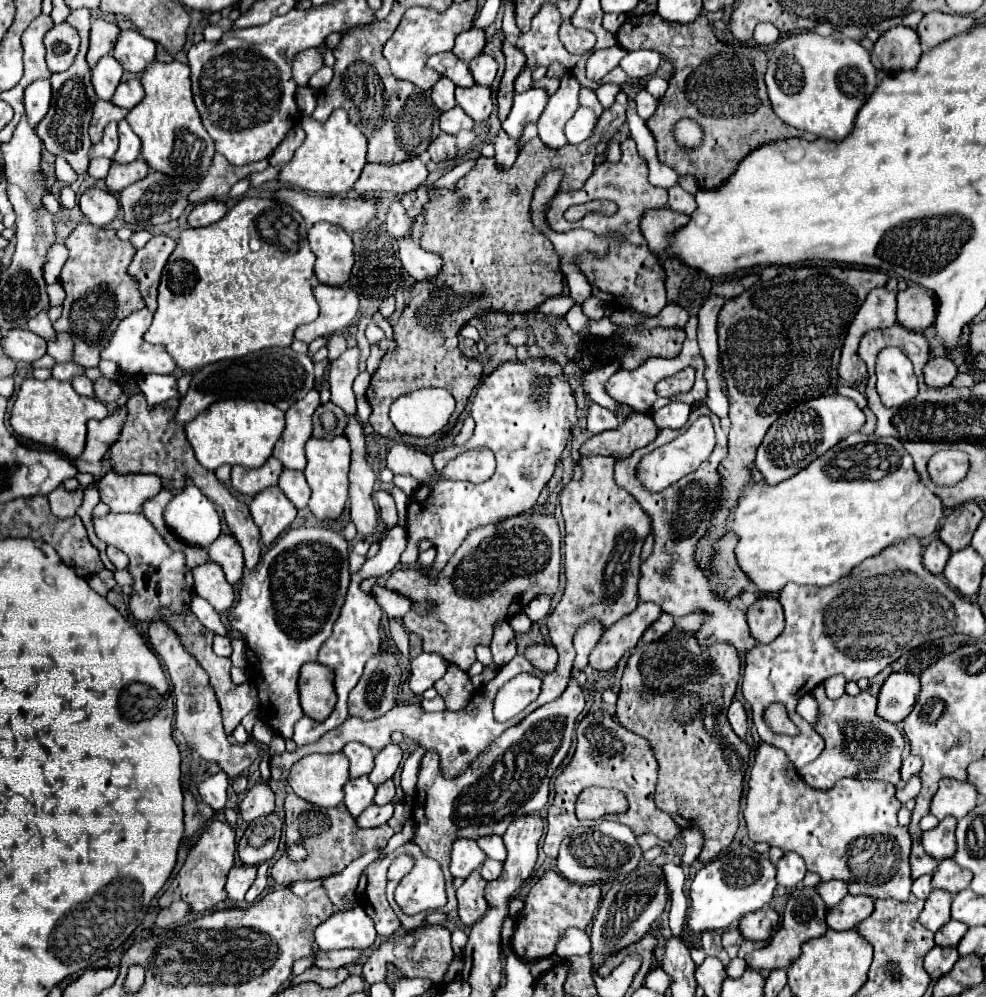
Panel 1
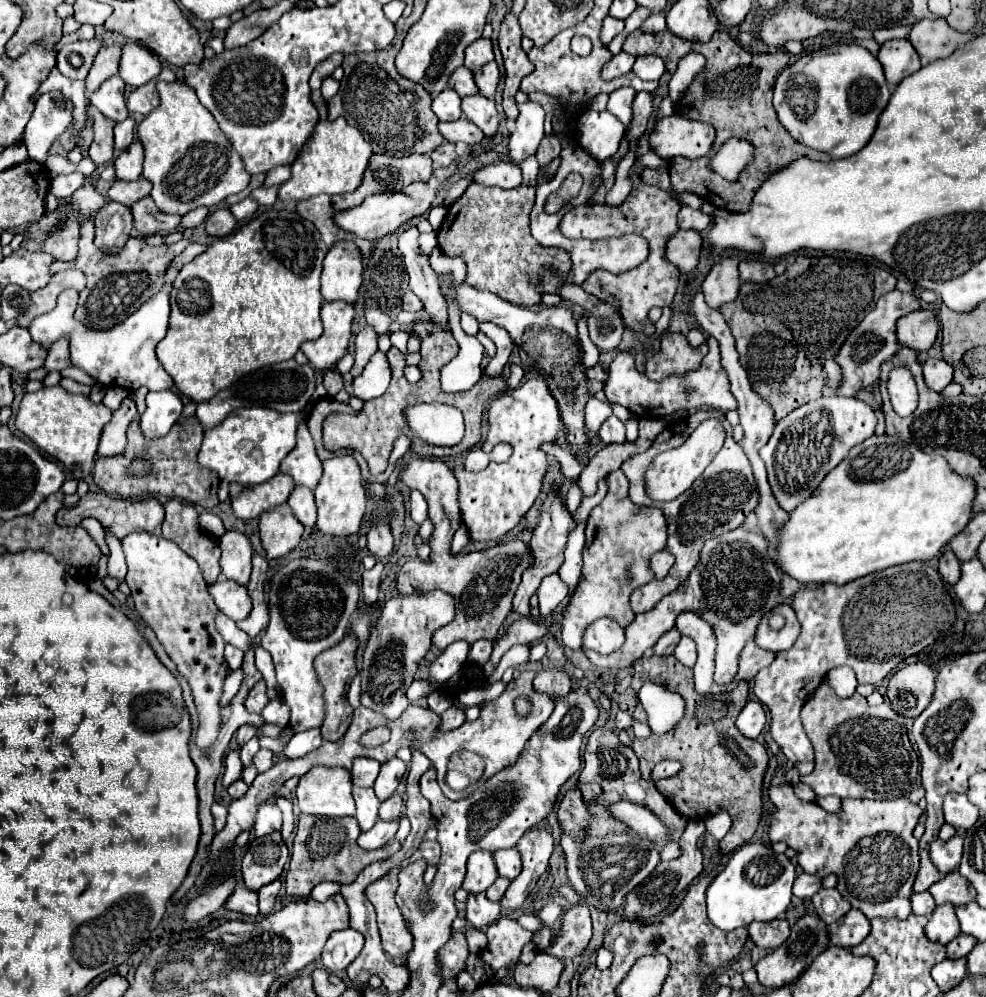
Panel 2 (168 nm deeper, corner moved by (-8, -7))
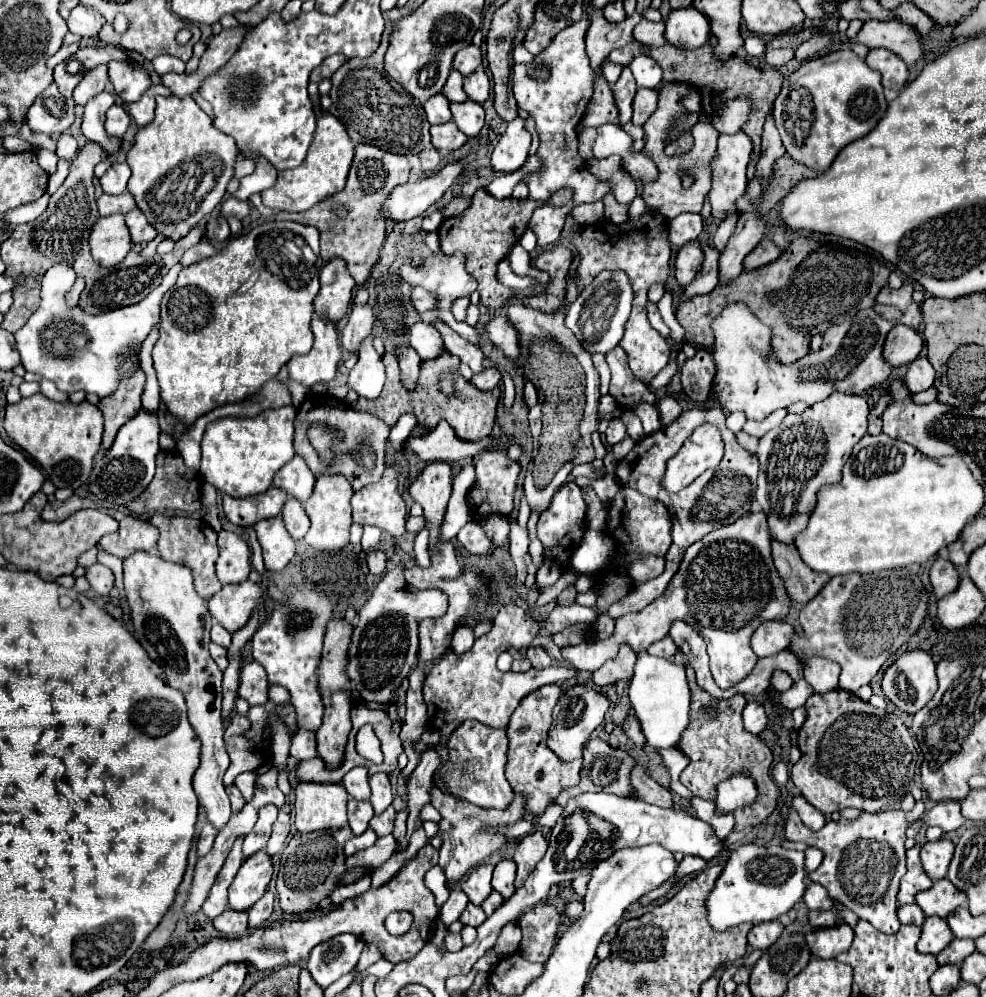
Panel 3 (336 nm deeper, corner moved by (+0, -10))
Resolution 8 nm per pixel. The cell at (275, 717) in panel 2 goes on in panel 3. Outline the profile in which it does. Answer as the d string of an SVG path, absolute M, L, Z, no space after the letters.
M270 686L270 690L268 690L268 696L270 696L270 700L274 702L274 704L278 704L278 706L282 706L284 702L288 704L290 702L290 694L286 692L286 688L284 686Z

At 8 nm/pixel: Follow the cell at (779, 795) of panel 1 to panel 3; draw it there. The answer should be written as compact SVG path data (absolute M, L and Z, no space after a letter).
M916 802L910 812L902 810L880 810L866 812L860 810L856 820L828 820L818 832L812 832L798 816L796 810L788 812L784 822L784 836L792 842L804 842L824 852L824 860L818 870L810 872L812 882L822 884L828 894L850 908L858 918L870 922L884 934L896 934L900 928L898 920L898 884L906 872L906 830L920 820L924 814L924 802Z

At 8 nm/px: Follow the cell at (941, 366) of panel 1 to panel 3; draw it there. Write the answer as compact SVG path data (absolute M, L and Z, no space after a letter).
M918 356L908 366L908 372L904 376L904 384L908 386L908 390L912 394L916 394L916 392L928 390L934 384L934 378L936 378L936 372L934 372L932 364L928 362L928 358L926 356Z

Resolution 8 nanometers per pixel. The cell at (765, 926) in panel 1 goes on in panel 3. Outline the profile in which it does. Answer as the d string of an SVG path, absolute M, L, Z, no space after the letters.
M770 920L770 922L762 922L762 924L756 924L750 934L748 934L748 944L754 948L754 950L768 950L782 934L784 930L784 924L780 920Z

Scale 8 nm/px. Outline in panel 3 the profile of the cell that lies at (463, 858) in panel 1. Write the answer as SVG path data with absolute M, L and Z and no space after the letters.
M480 864L460 882L460 888L466 892L472 904L482 904L482 900L492 892L490 880L492 880L492 866Z

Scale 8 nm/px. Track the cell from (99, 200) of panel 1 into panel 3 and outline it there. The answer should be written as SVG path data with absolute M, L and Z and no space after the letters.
M122 214L98 218L88 238L90 254L100 266L116 266L130 250L130 232Z

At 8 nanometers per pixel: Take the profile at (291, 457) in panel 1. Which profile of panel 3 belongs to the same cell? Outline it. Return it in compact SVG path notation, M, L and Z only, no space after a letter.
M298 454L286 466L282 466L274 476L274 486L286 490L290 496L294 496L300 502L308 500L308 496L314 490L314 482L316 482L314 474L306 466L304 458Z

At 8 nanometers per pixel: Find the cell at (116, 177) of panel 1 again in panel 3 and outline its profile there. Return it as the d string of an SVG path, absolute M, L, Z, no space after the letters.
M122 192L118 196L110 196L110 194L102 194L98 198L98 210L100 216L110 216L110 214L128 214L132 208L136 208L134 198L130 196L130 192Z

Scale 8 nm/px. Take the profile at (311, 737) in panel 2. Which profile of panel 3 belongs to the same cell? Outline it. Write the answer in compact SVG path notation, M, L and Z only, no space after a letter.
M298 730L292 738L290 746L290 756L296 760L310 760L318 756L316 745L316 733L309 730Z

